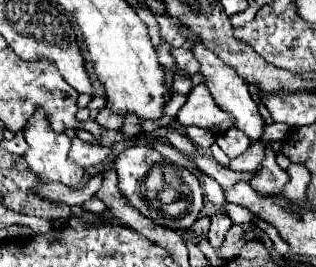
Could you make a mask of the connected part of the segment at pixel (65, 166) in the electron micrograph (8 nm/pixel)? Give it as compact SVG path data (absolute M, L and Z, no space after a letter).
M37 110L31 118L31 122L27 124L25 132L25 140L29 144L29 150L25 154L25 160L29 164L29 168L33 170L33 174L37 174L39 182L43 184L51 184L51 182L59 182L65 184L67 188L79 188L85 176L85 170L73 162L67 162L67 152L71 148L71 140L67 138L67 134L57 134L49 128L49 122L45 120L45 114L41 110Z

